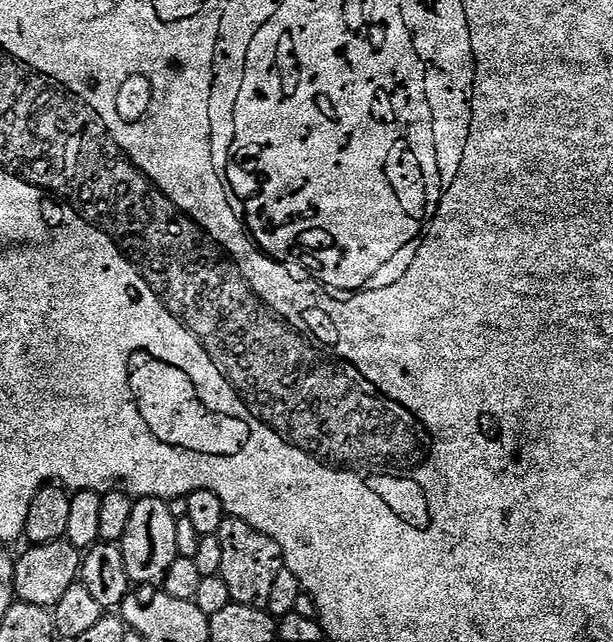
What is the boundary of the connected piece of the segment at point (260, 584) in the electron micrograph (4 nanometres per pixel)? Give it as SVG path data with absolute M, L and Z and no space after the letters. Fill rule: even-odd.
M225 518L218 533L222 544L222 566L219 575L229 586L233 601L238 604L267 605L280 572L285 571L284 551L266 534L245 520Z

